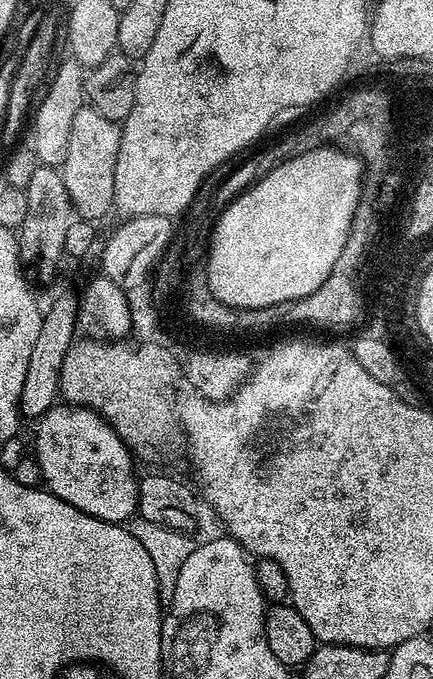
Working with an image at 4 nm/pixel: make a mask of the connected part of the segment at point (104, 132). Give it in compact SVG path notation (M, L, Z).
M90 106L82 107L78 114L74 114L74 123L70 125L70 146L66 146L66 158L60 173L66 182L66 194L70 194L70 202L79 219L100 222L108 211L113 211L120 129L117 121L98 114L98 110Z

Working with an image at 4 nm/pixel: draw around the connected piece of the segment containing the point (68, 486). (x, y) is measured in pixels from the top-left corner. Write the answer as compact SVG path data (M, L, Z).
M57 402L45 416L39 417L37 424L40 425L36 428L34 455L42 470L42 484L47 491L62 498L62 502L111 524L124 524L137 515L136 503L140 489L138 471L135 468L137 465L124 439L101 416L94 410L77 404Z

